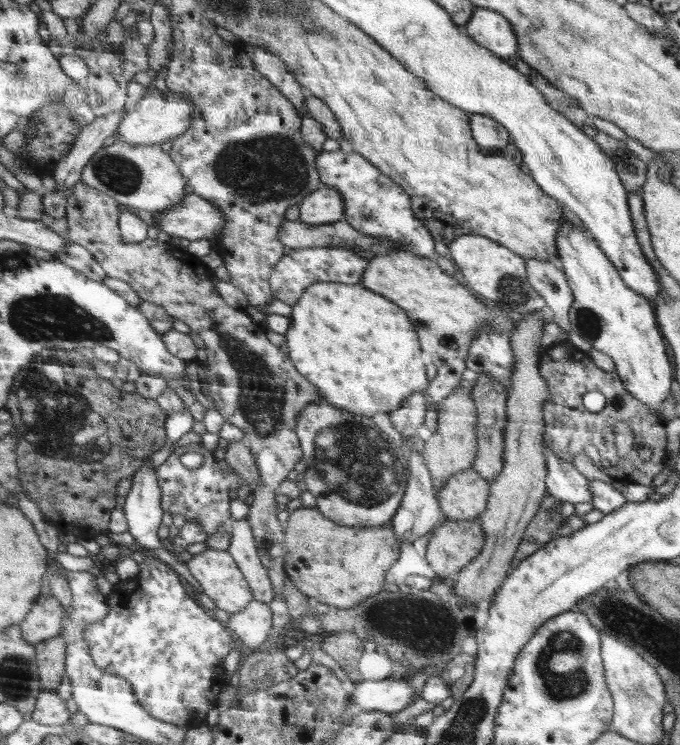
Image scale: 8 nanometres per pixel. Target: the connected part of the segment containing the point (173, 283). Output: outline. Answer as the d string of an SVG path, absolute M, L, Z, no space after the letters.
M84 182L78 183L69 198L67 220L70 231L68 236L74 243L92 251L110 276L129 282L143 300L161 304L169 314L184 321L204 341L207 356L203 362L206 366L208 394L214 400L215 409L224 417L225 422L231 422L239 428L244 442L256 459L260 483L253 490L254 502L250 506L246 520L252 527L261 562L268 568L273 593L275 596L283 596L286 580L285 527L277 518L280 507L275 497L277 489L287 480L288 473L294 470L296 463L304 458L301 442L296 434L297 418L308 404L322 401L320 392L316 386L312 386L304 376L300 376L294 370L288 354L268 342L266 332L264 332L267 328L264 328L264 323L254 321L245 310L230 308L229 303L218 296L217 288L214 288L213 282L210 282L208 278L208 268L198 260L198 257L186 254L186 249L171 242L160 242L158 238L148 238L144 242L124 241L121 231L123 210L120 209L120 205L121 202L109 194Z

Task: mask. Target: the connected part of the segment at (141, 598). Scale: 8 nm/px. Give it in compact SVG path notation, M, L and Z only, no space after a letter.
M154 556L140 564L139 575L117 584L109 596L112 613L105 620L85 630L94 660L104 670L128 678L136 686L138 698L155 718L180 727L205 723L208 712L216 707L218 694L224 688L224 658L236 642L220 621L210 618L188 594L182 578L174 568Z

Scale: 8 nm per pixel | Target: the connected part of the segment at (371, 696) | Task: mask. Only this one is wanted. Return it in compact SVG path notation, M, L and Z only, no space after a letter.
M402 679L364 680L355 683L350 700L359 711L400 712L415 698L411 682Z

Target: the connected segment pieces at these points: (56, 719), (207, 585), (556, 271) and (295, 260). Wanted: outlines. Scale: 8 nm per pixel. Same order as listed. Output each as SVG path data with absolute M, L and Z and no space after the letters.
M43 689L37 700L37 709L29 717L50 726L68 724L72 712L66 701L60 698L56 690Z
M206 549L197 555L191 555L186 559L186 566L190 574L200 584L202 593L210 597L217 608L225 610L231 614L240 612L252 600L250 586L246 584L246 579L240 570L238 570L237 561L227 550Z
M537 258L525 259L528 281L554 312L553 322L562 330L570 332L569 310L574 295L565 273L554 261L541 261Z
M358 245L352 247L322 247L316 246L304 249L292 249L277 262L273 269L269 285L273 289L274 298L296 305L310 285L317 282L337 282L345 285L360 285L364 280L364 272L370 266L370 259L358 257L354 251L362 250Z

